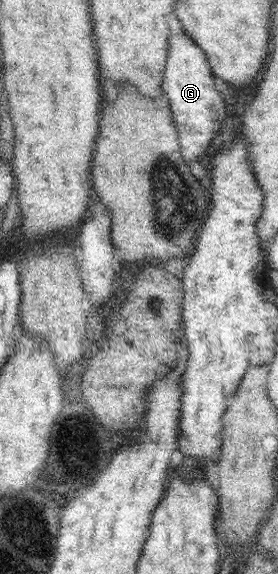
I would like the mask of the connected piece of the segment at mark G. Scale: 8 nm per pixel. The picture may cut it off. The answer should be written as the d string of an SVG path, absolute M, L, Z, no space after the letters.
M187 31L179 37L169 35L169 50L163 72L162 90L170 101L173 121L180 139L180 150L184 162L191 166L193 160L207 158L207 149L213 137L219 132L225 119L225 102L215 85L211 65L203 49L189 38Z

